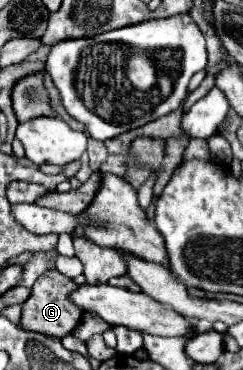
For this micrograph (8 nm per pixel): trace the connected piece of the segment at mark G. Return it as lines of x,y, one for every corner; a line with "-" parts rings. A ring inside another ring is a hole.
49,270
49,272
41,274
37,278
37,286
33,286
29,300
21,306
23,308
21,310
21,326
27,330
35,330
41,334
55,336
55,338
63,338
63,336
71,334
79,326
81,316
83,316
83,310
79,310
69,300
71,292
75,292
75,290
77,290
77,284
57,270

